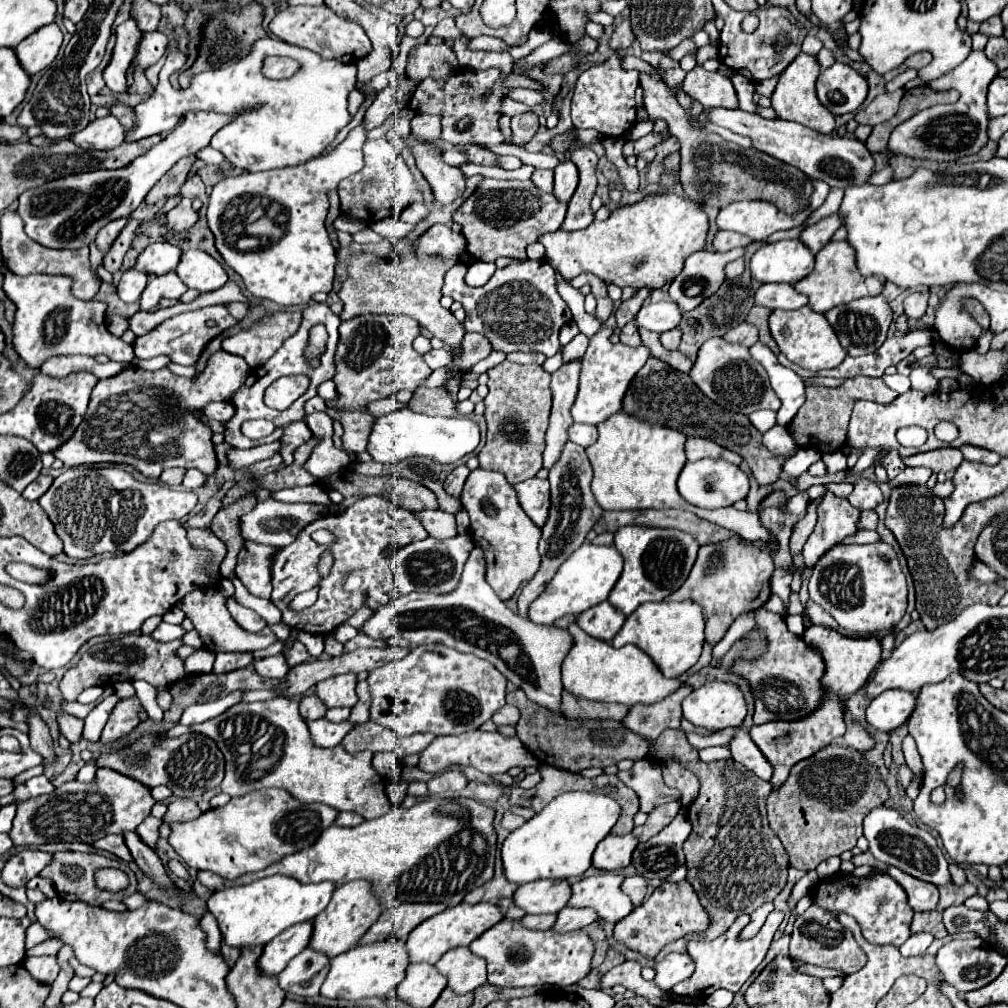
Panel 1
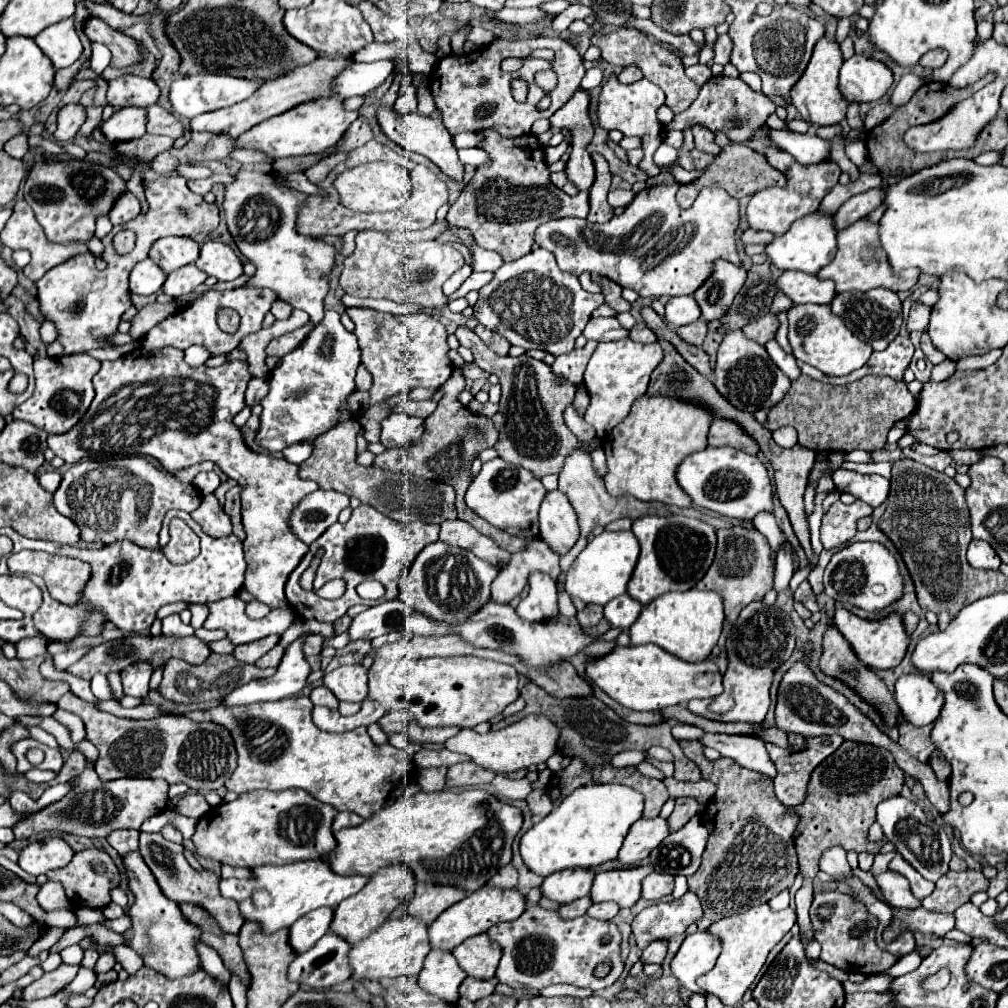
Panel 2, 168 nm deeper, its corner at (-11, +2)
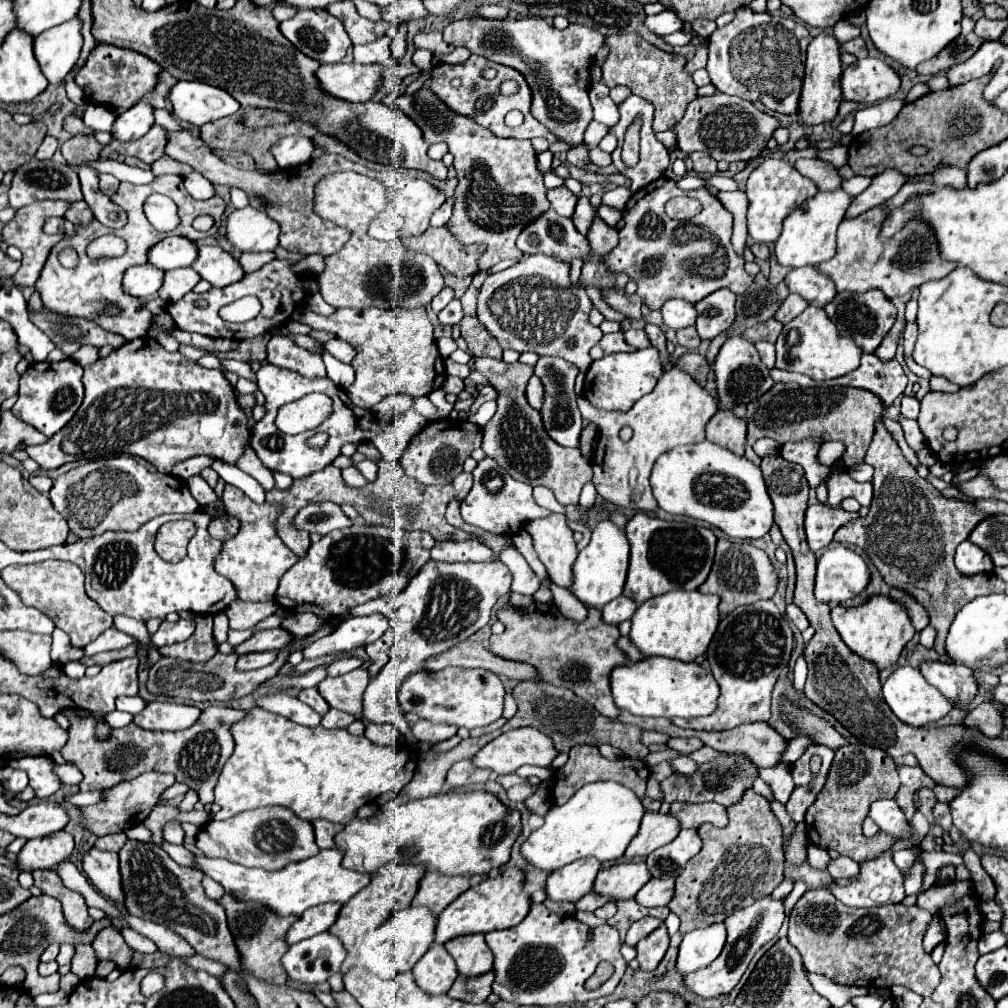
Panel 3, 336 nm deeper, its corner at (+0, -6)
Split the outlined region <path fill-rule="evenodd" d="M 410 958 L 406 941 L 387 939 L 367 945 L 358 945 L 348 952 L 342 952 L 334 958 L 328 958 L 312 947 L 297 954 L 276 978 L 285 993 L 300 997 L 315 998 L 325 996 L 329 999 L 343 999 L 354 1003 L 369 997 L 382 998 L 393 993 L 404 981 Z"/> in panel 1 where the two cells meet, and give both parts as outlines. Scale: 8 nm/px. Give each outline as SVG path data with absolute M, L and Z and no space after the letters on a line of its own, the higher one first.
M387 939L367 945L358 945L348 952L330 958L330 970L321 985L320 995L329 999L343 999L354 1003L369 997L382 998L393 993L404 981L410 965L406 941Z
M312 947L297 954L276 978L285 993L300 997L320 996L320 988L330 970L330 959Z

